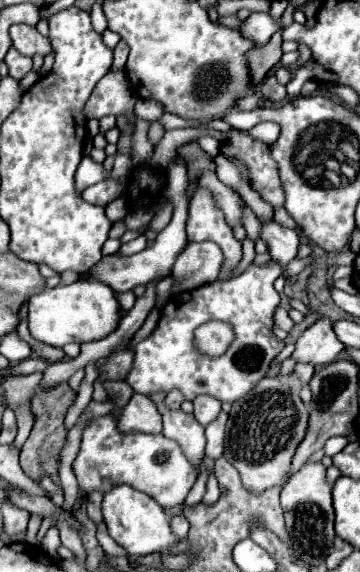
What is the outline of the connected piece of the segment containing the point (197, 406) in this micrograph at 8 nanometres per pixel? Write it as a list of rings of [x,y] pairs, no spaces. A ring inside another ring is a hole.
[[[198,396],[194,400],[194,418],[206,426],[210,420],[216,420],[216,414],[220,414],[220,402],[210,396]]]

